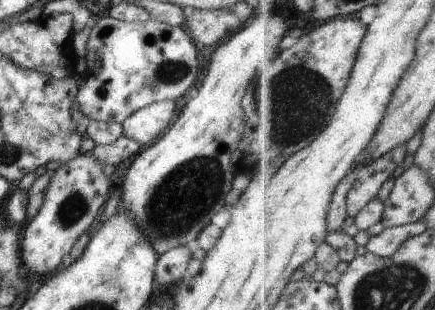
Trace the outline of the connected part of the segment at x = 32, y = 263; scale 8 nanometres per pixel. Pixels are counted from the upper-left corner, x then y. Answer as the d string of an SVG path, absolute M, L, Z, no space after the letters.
M89 154L63 163L54 171L52 180L44 192L44 202L37 215L25 225L20 240L22 263L29 271L45 275L61 267L61 259L69 254L73 244L83 232L87 232L95 217L101 213L107 201L109 189L115 182L103 172L104 165Z

